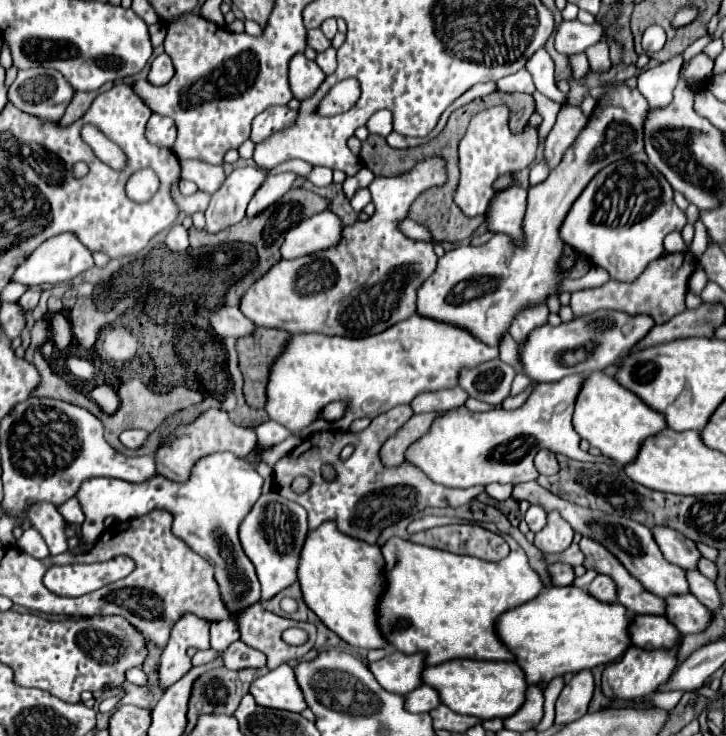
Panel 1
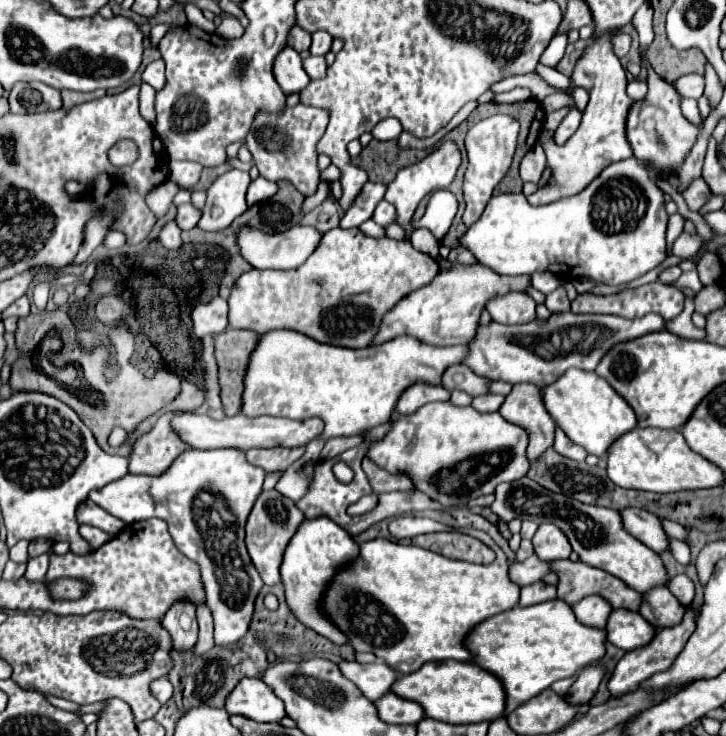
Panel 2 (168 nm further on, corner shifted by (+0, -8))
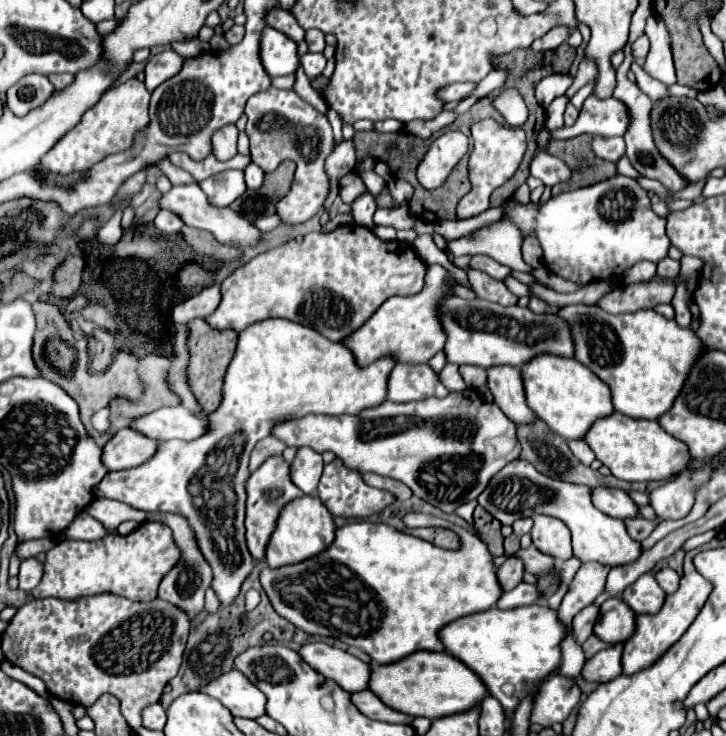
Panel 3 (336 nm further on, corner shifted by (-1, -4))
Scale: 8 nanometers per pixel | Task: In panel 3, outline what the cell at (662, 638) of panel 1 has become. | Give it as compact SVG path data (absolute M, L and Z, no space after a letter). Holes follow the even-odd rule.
M622 598L606 600L600 606L600 616L594 624L594 634L606 644L626 642L634 634L636 614Z

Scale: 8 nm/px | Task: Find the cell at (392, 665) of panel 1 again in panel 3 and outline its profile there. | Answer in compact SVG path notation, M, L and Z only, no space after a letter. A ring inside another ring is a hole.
M308 642L300 646L298 654L310 668L334 680L346 692L364 690L370 680L370 664L324 642Z

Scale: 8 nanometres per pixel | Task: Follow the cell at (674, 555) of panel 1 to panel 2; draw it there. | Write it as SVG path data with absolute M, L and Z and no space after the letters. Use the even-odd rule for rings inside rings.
M627 508L621 512L621 516L623 516L625 528L629 528L629 532L635 538L639 538L643 544L647 544L653 552L663 554L671 550L669 536L663 530L663 524L657 516L639 508Z

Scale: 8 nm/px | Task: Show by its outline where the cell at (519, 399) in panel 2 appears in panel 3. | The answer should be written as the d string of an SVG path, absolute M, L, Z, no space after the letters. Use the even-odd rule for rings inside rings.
M506 364L502 368L488 368L486 374L488 388L494 394L494 402L502 408L502 412L516 424L530 424L536 416L526 406L520 368L510 368Z

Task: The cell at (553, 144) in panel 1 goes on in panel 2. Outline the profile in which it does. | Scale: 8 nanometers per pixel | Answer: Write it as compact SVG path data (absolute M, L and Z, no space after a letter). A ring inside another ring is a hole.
M571 110L569 118L563 118L561 124L559 124L559 128L555 130L555 144L567 142L575 134L575 130L579 128L579 124L581 124L581 112Z

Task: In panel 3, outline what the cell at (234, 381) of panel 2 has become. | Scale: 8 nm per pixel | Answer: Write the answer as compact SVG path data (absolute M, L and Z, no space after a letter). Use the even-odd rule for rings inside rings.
M192 320L188 324L188 354L190 362L186 368L186 382L194 398L198 400L202 412L210 414L218 408L222 398L222 378L234 356L238 334L234 330L214 330L204 320Z

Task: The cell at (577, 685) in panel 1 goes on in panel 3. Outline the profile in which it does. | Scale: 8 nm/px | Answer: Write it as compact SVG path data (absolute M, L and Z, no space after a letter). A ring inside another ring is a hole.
M622 644L600 650L594 658L584 664L582 676L590 682L610 682L622 674Z

